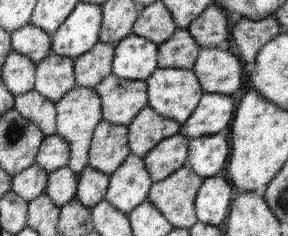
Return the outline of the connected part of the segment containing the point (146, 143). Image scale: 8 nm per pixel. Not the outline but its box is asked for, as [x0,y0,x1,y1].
[127,105,181,157]

